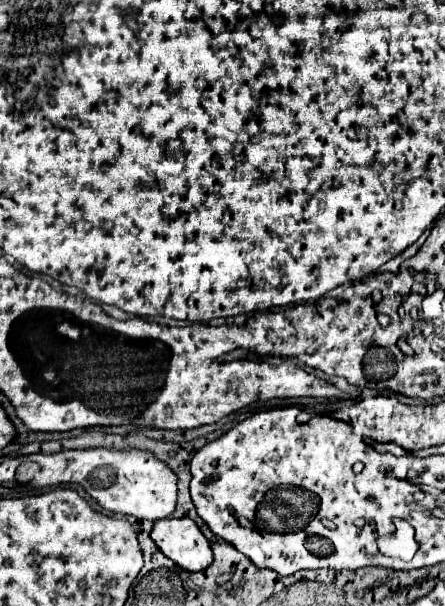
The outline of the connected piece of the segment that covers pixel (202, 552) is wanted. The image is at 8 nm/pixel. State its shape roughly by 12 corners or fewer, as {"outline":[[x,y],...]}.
{"outline":[[190,518],[158,520],[150,536],[182,570],[214,558]]}

